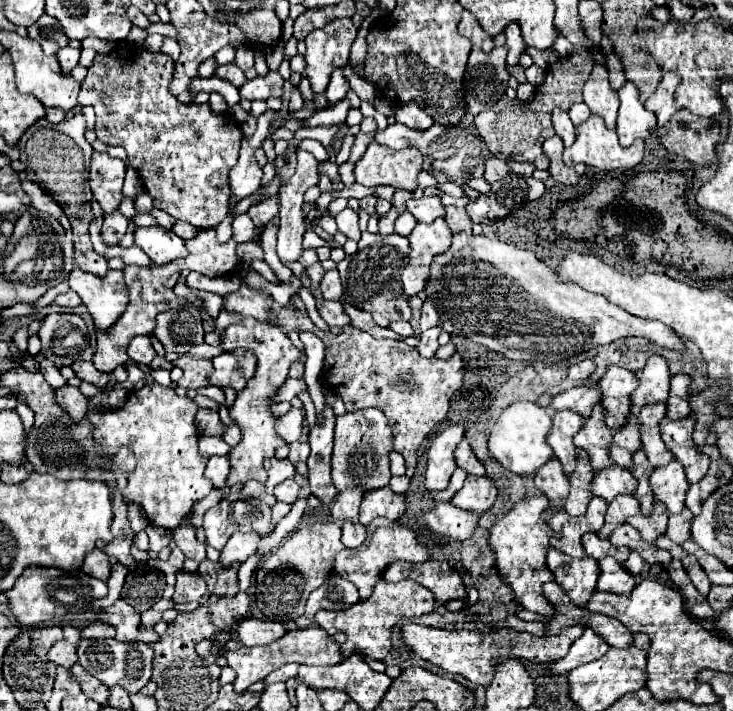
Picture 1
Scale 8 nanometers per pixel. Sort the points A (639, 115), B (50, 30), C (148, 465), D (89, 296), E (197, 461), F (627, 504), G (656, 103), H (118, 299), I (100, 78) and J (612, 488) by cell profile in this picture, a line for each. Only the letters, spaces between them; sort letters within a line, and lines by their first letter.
A
B
C E
D H
F
G
I
J

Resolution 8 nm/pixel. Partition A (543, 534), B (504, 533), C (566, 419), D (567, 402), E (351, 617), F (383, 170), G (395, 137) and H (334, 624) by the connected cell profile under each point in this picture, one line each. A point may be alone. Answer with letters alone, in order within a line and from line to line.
A B
C
D
E H
F
G

